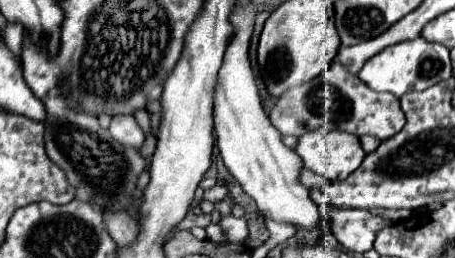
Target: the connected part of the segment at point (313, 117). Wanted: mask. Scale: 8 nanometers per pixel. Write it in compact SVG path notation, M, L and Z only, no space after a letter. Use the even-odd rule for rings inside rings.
M335 61L317 79L287 89L275 103L269 117L283 135L295 137L301 137L309 129L329 127L347 131L357 137L373 135L383 141L395 135L405 125L405 115L395 95L371 91L357 75L351 75Z

